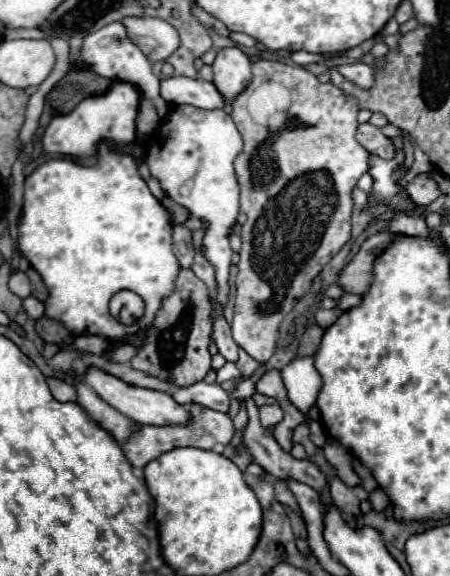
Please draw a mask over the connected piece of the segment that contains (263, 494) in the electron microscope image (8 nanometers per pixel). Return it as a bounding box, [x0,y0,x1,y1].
[252,478,274,508]

